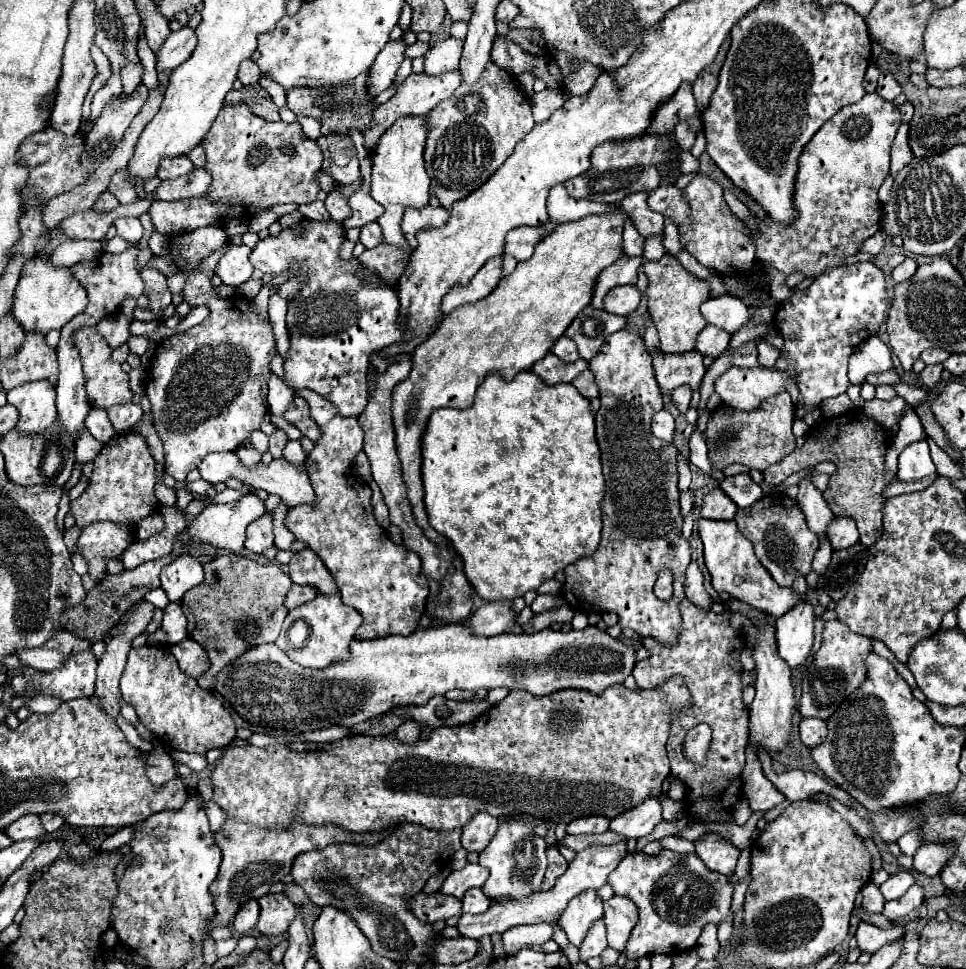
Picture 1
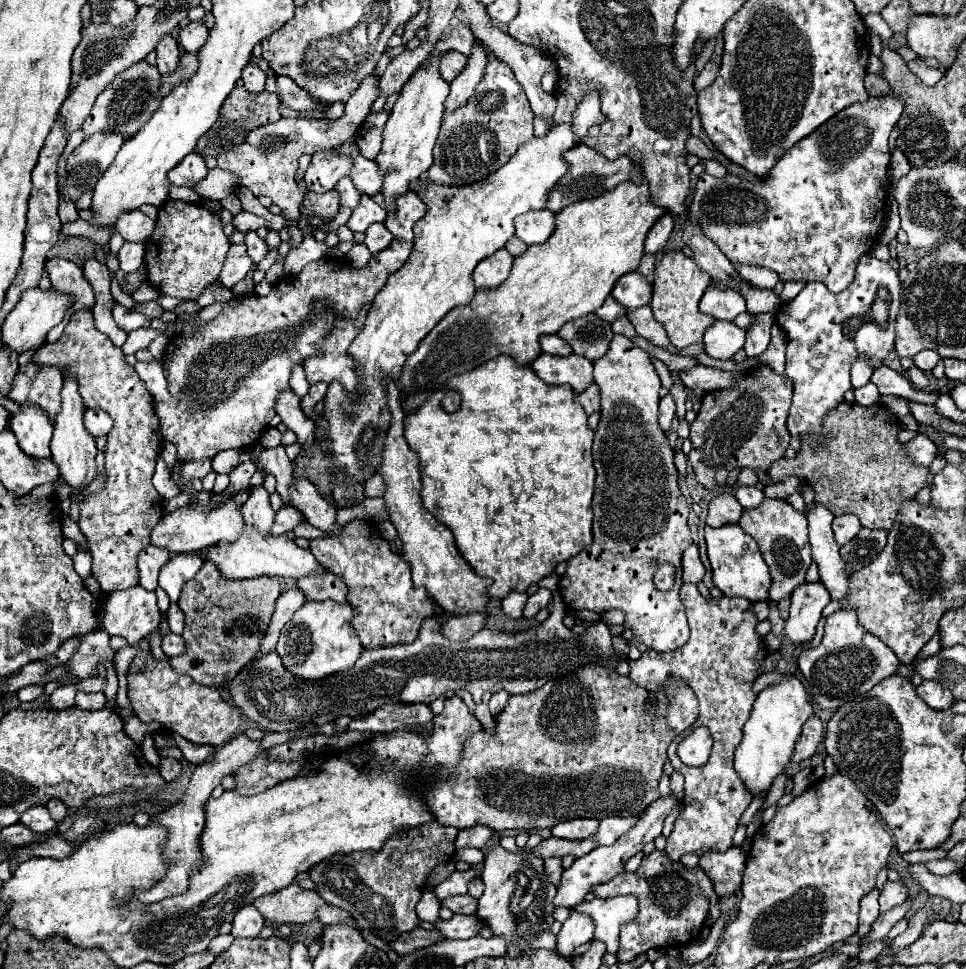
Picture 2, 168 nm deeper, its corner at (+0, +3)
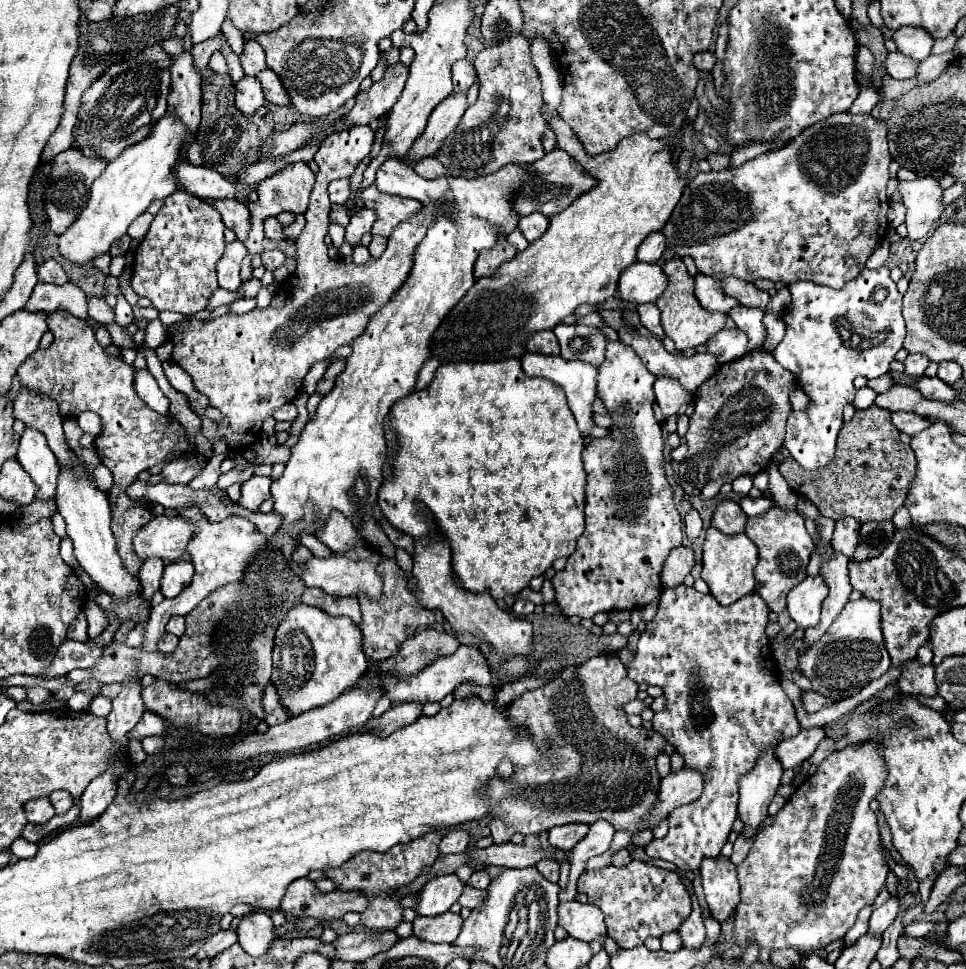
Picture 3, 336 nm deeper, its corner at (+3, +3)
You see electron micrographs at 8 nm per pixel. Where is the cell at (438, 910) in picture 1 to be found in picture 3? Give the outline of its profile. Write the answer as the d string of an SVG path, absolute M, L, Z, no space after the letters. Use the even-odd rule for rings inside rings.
M465 886L463 894L459 896L459 904L465 906L465 908L469 908L469 910L473 910L473 908L477 908L485 898L487 898L487 890L475 890L475 888L471 888L471 886Z

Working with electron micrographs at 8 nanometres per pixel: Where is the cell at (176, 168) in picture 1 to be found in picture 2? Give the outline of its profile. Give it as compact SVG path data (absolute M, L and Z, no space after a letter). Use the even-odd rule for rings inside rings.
M190 152L176 168L172 168L172 172L168 172L168 178L172 180L174 186L194 188L202 178L206 178L206 174L208 174L208 166L204 158L200 154Z

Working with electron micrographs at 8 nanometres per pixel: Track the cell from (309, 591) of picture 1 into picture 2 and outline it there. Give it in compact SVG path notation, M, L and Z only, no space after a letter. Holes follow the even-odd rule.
M286 590L278 602L276 602L276 610L270 618L270 624L268 624L268 630L266 630L266 636L262 638L260 642L260 650L256 654L256 660L260 660L262 656L266 656L268 652L274 652L276 648L276 642L278 642L278 636L280 636L280 630L282 626L292 618L292 614L306 602L304 594L300 590Z

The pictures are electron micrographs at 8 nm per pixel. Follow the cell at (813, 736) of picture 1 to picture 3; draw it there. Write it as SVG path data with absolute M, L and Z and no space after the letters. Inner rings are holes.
M815 726L815 728L801 728L797 736L787 738L781 742L775 750L777 760L783 764L783 768L795 768L803 764L819 746L819 742L825 738L825 730Z

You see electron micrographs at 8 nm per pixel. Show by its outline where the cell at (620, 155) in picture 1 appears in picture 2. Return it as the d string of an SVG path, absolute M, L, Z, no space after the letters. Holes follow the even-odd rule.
M578 144L570 150L564 152L564 160L568 162L568 172L556 182L556 186L548 192L548 202L546 202L546 210L550 212L560 212L562 208L578 202L578 200L588 200L588 198L596 198L612 188L616 188L620 182L642 182L642 168L632 164L632 160L628 156L620 156L616 160L604 160L604 156L600 156L596 150Z

